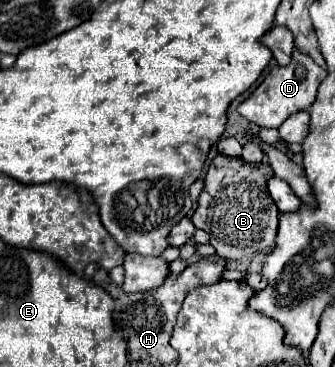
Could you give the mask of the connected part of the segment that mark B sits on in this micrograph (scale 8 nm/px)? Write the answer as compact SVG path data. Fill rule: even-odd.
M216 155L204 177L204 189L192 223L210 235L210 245L224 259L240 259L274 245L278 231L278 207L266 191L266 181L274 175L268 163L246 163L240 157Z

